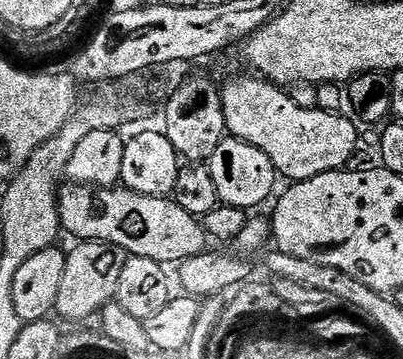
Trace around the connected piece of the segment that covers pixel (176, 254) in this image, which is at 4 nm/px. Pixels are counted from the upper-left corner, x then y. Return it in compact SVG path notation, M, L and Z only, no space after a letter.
M78 185L72 191L74 193L62 192L60 194L59 208L62 230L66 234L70 233L77 241L106 241L124 249L126 254L155 259L162 263L170 263L169 261L180 263L206 252L207 234L204 224L187 211L183 211L183 207L179 207L176 201L168 197L139 195L124 187Z

